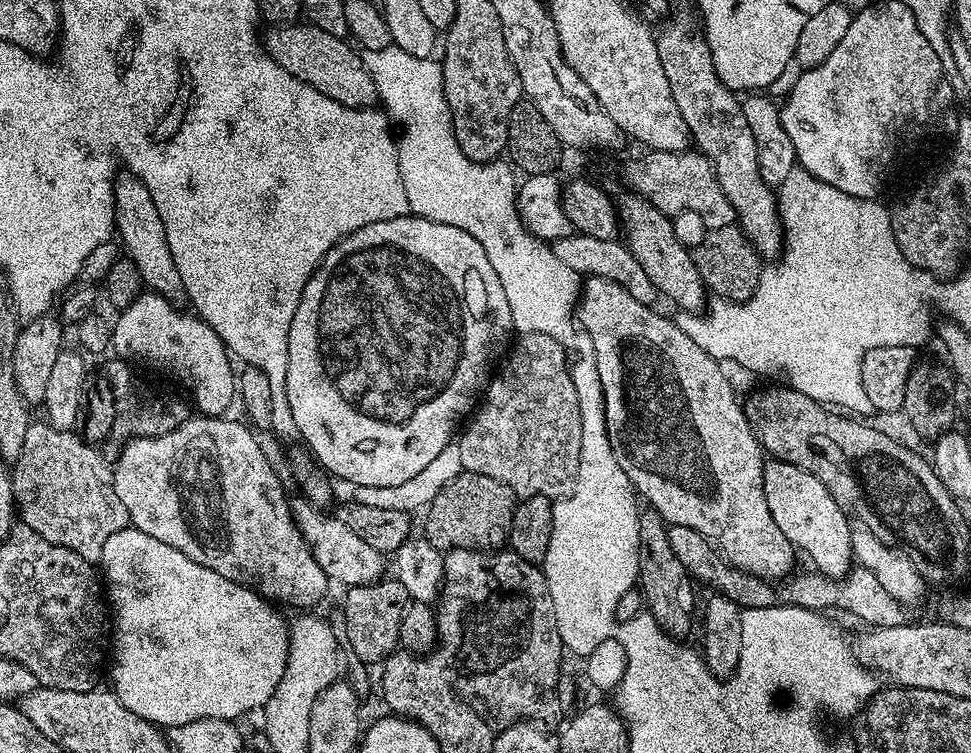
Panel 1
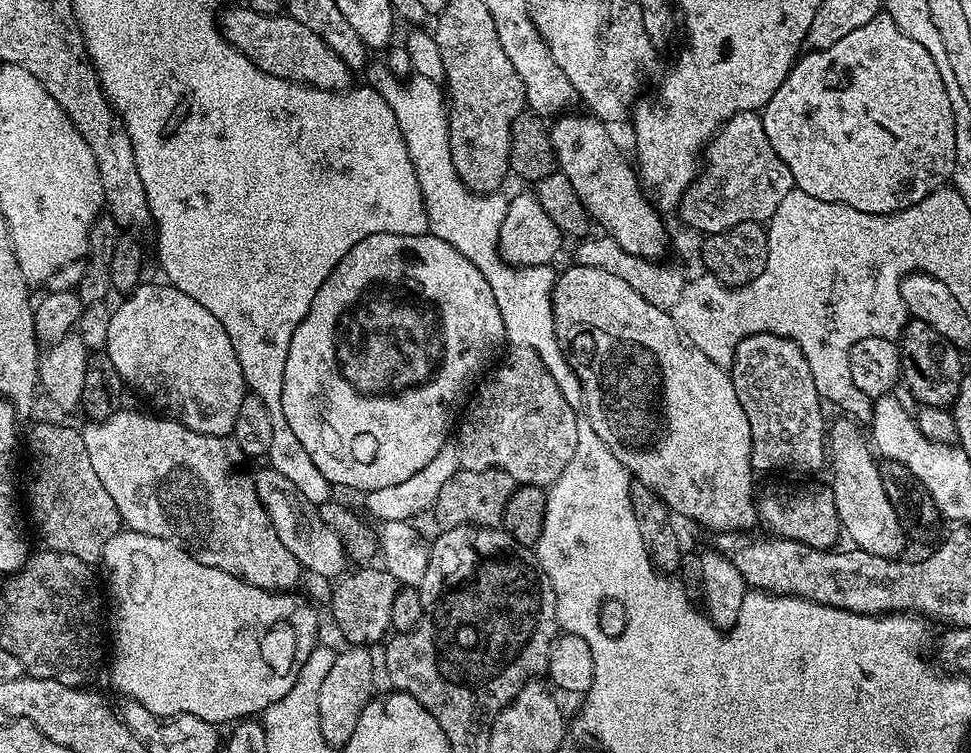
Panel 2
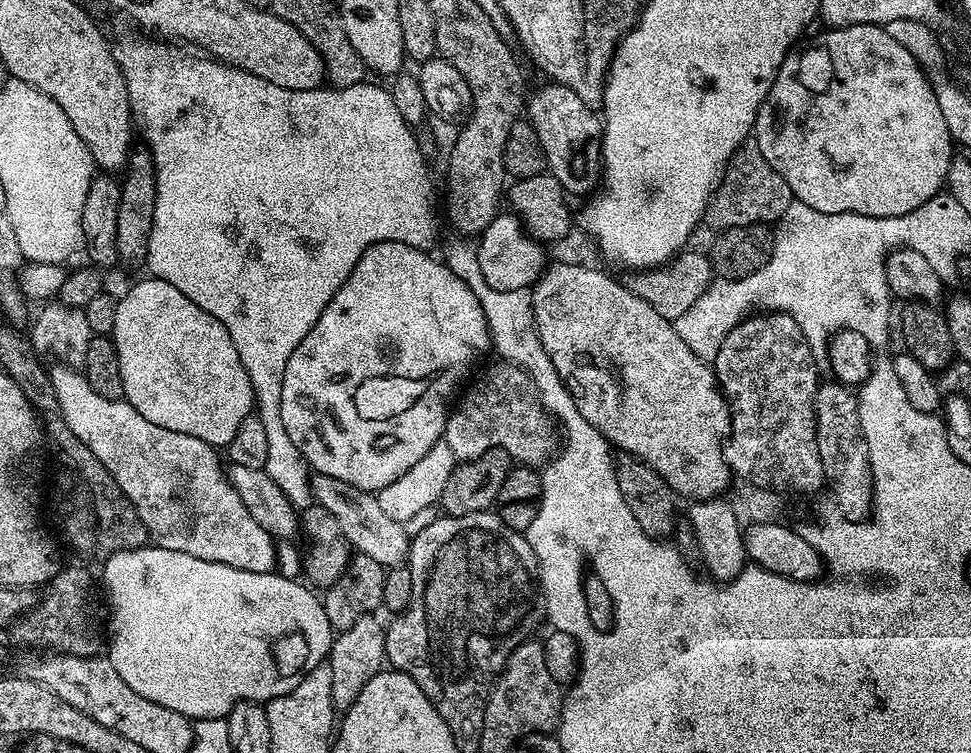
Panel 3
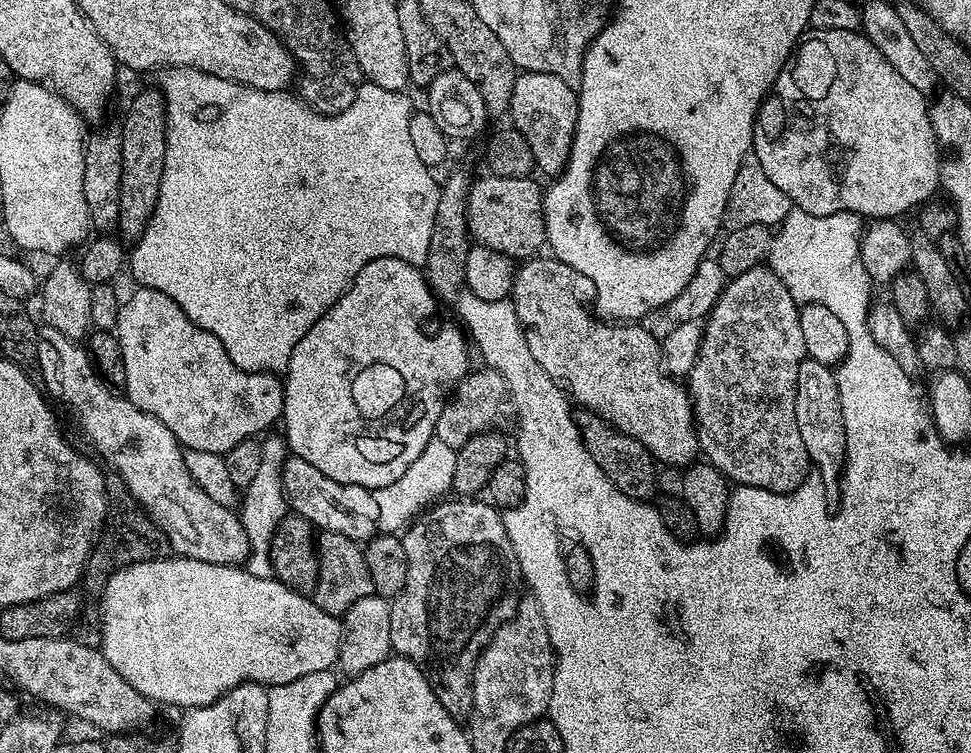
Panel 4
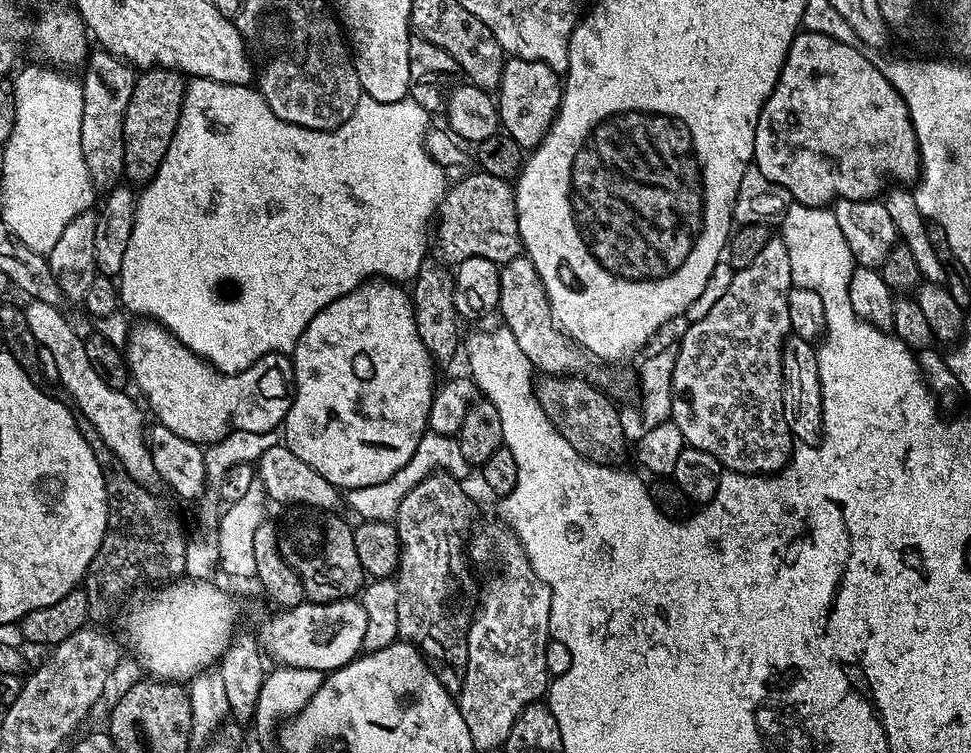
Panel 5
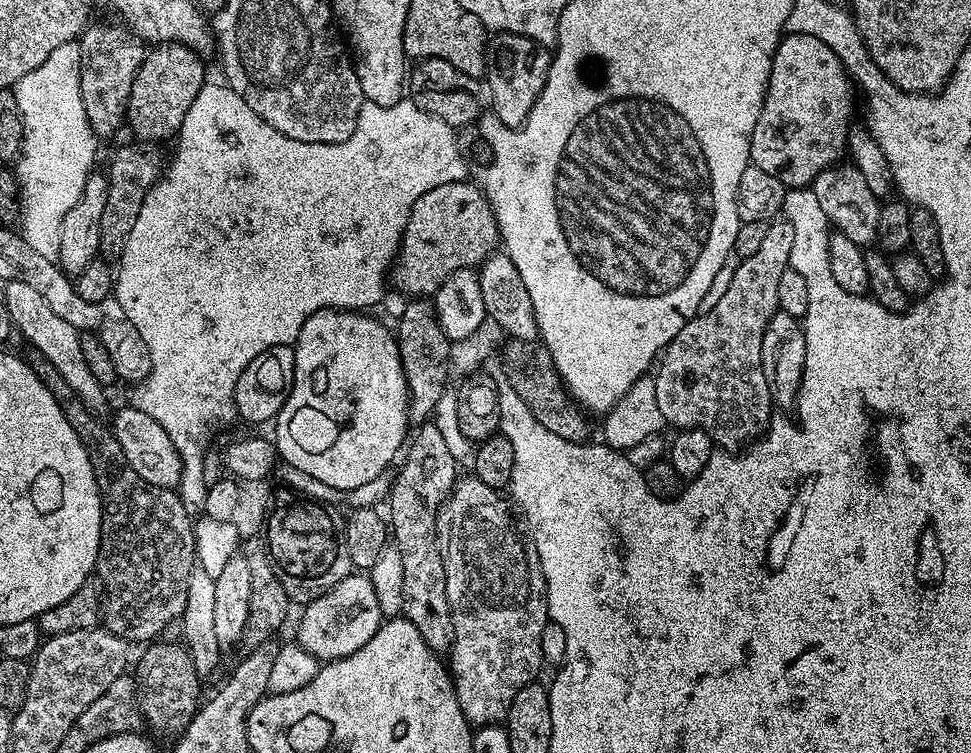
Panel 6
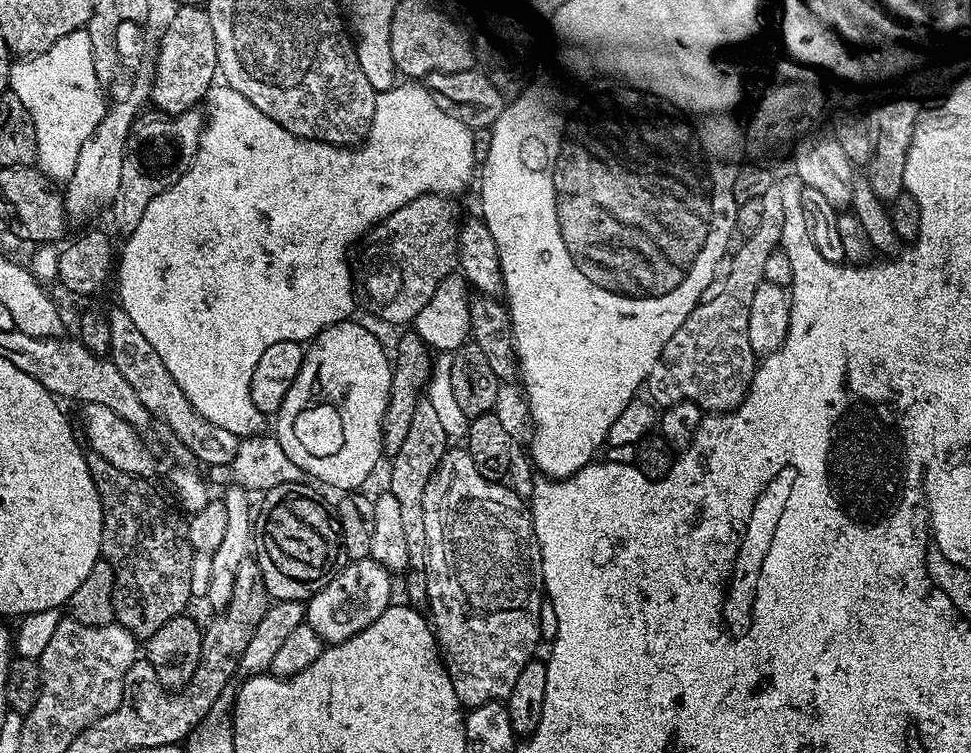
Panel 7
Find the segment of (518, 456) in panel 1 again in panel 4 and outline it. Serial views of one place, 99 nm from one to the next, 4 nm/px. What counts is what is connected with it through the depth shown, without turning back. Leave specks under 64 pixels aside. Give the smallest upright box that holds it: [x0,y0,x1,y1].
[435,366,514,449]

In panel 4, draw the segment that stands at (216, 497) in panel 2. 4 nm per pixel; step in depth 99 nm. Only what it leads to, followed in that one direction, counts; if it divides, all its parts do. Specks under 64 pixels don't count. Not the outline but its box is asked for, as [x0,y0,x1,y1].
[38,326,252,566]

